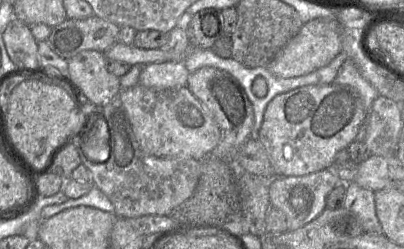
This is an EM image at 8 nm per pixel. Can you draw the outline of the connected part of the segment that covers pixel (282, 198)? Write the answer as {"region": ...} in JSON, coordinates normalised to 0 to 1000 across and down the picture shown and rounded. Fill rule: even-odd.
{"region":[[[812,679],[745,711],[681,711],[668,723],[668,827],[705,859],[710,932],[735,924],[777,884],[807,839],[807,795],[839,731],[839,719]]]}

